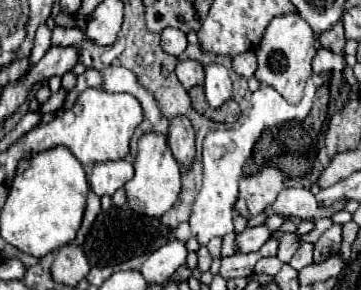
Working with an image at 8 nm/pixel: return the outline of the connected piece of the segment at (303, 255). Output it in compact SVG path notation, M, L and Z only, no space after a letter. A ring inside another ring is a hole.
M302 244L302 246L296 250L296 254L292 256L292 260L290 260L288 264L290 264L294 270L300 270L300 268L312 264L312 244Z

